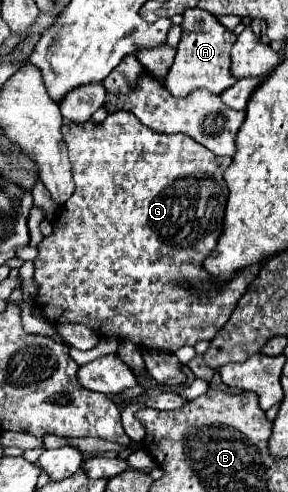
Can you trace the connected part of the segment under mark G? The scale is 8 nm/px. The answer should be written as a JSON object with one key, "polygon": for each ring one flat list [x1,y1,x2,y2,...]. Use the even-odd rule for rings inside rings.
{"polygon":[[124,109,118,113,108,113,108,117,102,123,90,121,90,125,64,125,62,127,64,143,68,147,70,165,72,165,72,179,76,183,76,191,66,201,66,205,58,207,56,217,52,219,52,235,44,237,38,245,38,257,34,259,34,283,38,285,38,291,34,295,34,305,40,309,42,319,48,319,50,323,82,323,88,329,92,329,98,335,108,335,104,339,116,339,116,341,132,341,140,349,160,349,160,351,176,351,182,345,196,345,202,339,212,339,218,329,224,327,224,323,230,319,230,313,234,311,234,305,238,299,246,293,248,285,256,279,260,265,252,265,250,269,242,269,238,277,232,277,226,281,226,285,214,285,214,277,202,269,202,261,216,249,220,233,222,233,222,221,224,221,224,209,226,209,226,181,224,171,226,163,218,155,210,153,206,147,198,145,194,139,176,133,176,135,158,135,144,127,134,113,126,113],[180,279,186,279,190,287,186,289]]}

